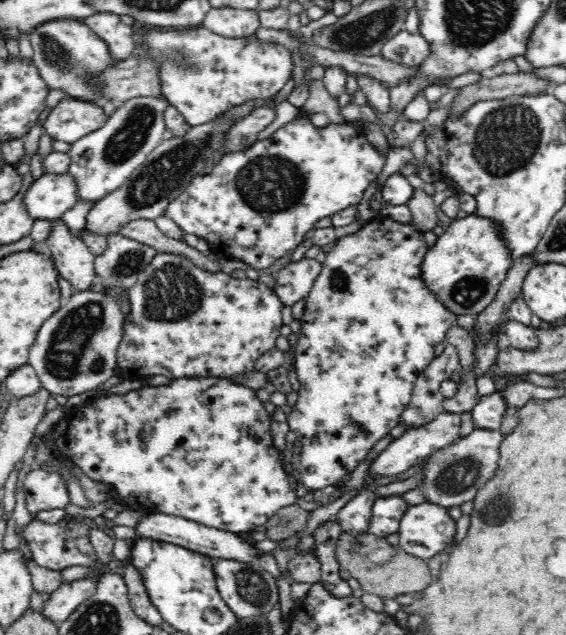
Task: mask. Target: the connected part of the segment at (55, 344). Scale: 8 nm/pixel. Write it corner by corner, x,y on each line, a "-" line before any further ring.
103,288
103,292
73,291
70,297
61,301
60,309
42,324
30,347
28,363
36,370
42,388
52,395
72,397
98,390
100,385
114,377
125,320
114,297
126,291

